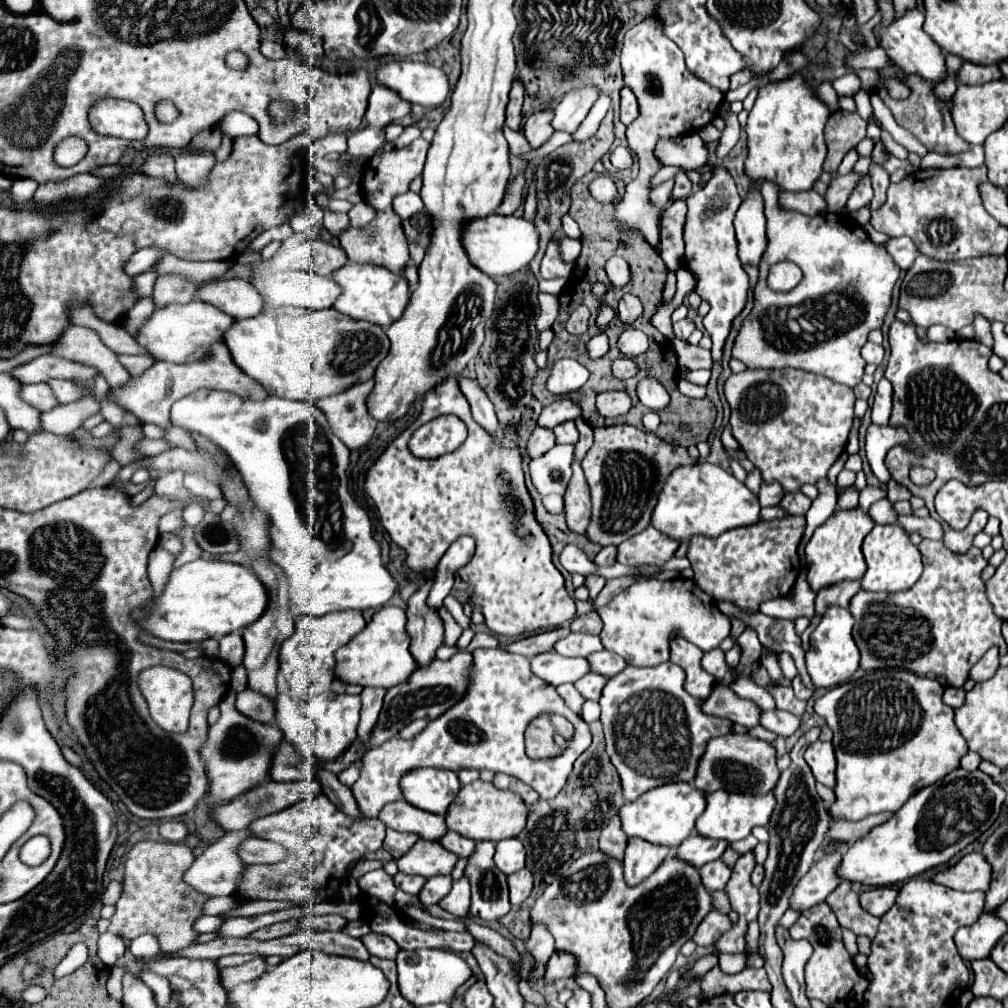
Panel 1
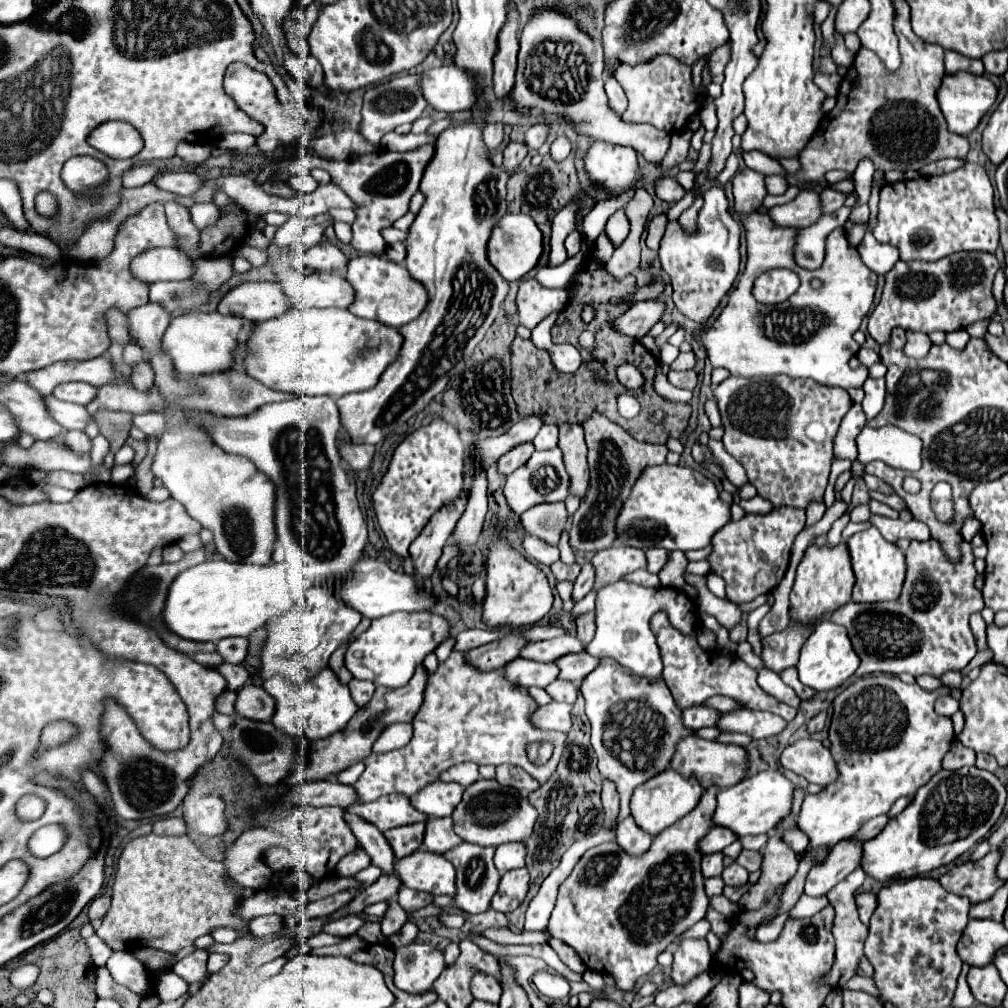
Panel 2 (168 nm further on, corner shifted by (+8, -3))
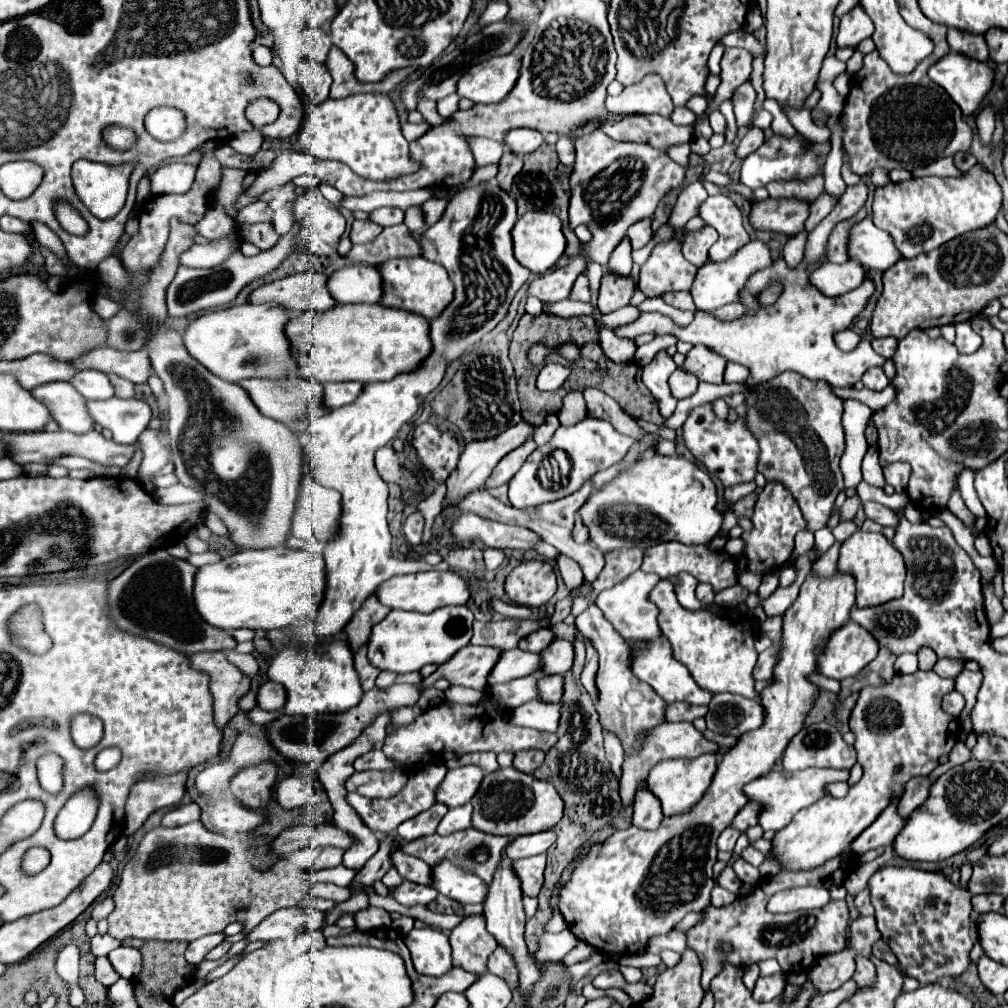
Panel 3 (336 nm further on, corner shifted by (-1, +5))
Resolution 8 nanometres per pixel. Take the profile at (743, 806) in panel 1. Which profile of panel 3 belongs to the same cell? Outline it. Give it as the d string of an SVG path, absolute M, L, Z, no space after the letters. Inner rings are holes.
M807 768L801 772L783 772L783 770L773 770L753 782L749 782L745 786L745 794L749 796L749 800L761 802L763 804L763 812L759 818L759 824L763 830L781 830L785 828L793 816L815 804L817 800L821 800L821 796L827 794L827 784L829 782L845 782L849 778L849 770L831 770L831 768Z

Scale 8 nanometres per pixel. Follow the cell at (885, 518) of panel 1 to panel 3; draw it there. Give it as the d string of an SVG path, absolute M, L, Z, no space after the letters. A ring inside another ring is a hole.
M841 522L841 524L837 524L837 526L831 530L831 534L835 536L837 542L843 542L843 540L847 540L855 530L857 530L855 522Z

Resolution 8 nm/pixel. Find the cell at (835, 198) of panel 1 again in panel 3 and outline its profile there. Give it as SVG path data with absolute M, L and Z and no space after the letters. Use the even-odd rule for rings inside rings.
M767 198L763 202L751 204L749 224L755 230L767 230L791 238L803 230L807 216L809 216L809 204L805 202L801 204L801 200Z

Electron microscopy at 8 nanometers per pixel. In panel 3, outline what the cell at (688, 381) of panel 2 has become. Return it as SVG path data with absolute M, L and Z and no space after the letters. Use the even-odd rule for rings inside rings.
M677 368L677 370L673 372L673 376L669 378L671 392L675 394L677 400L683 400L683 398L691 396L691 394L697 390L697 384L699 384L699 380L697 380L693 374L683 372L681 368Z

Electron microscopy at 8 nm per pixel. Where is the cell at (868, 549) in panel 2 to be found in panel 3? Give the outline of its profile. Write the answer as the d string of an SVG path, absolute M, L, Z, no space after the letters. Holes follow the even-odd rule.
M857 530L855 534L851 534L839 550L837 570L843 574L851 574L855 578L857 588L855 608L871 608L903 596L903 582L905 582L903 558L881 532Z

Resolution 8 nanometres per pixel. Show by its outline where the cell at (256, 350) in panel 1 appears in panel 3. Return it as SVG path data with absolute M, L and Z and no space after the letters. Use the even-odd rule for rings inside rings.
M337 304L327 312L301 312L289 320L285 334L297 354L297 376L325 382L349 382L357 380L363 384L391 380L403 372L415 372L421 366L421 360L429 356L433 344L429 340L429 320L421 318L415 312L401 308L389 308L383 304Z

